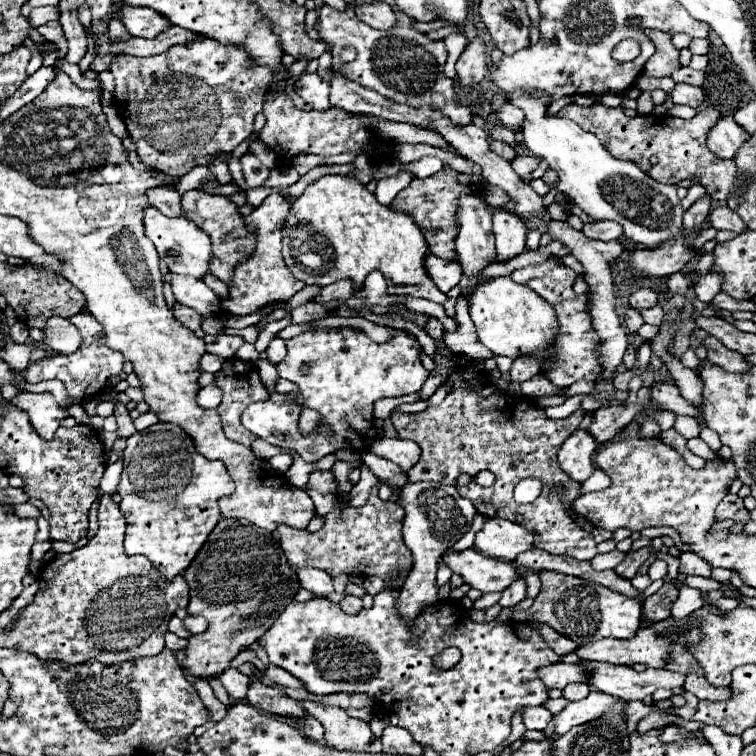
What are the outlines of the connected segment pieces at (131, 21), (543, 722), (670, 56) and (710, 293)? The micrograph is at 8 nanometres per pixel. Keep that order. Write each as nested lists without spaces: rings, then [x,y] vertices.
[[[128,4],[122,6],[120,22],[126,26],[126,30],[132,36],[140,36],[140,38],[156,38],[158,34],[170,28],[170,22],[162,18],[158,12],[150,8],[134,8]]]
[[[534,706],[534,708],[524,708],[522,710],[522,720],[528,730],[544,730],[548,722],[552,720],[552,714],[544,706]]]
[[[646,30],[646,36],[650,36],[650,40],[654,42],[656,52],[646,62],[644,74],[662,78],[662,76],[670,76],[674,70],[678,70],[680,68],[680,62],[678,62],[680,50],[672,44],[672,34],[662,32],[662,30]]]
[[[708,272],[708,274],[704,274],[698,280],[698,284],[696,284],[694,290],[696,290],[696,296],[698,296],[700,302],[710,304],[712,298],[720,292],[720,286],[722,286],[722,276],[720,274],[714,274],[714,272]]]

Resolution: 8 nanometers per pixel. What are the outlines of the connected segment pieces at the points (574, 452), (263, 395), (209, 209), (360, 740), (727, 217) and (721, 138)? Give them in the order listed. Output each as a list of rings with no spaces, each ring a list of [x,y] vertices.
[[[576,430],[560,448],[558,454],[558,464],[560,468],[574,480],[574,482],[584,482],[592,476],[594,466],[592,466],[592,454],[596,450],[596,440],[586,432],[586,430]]]
[[[230,358],[224,362],[224,368],[216,374],[216,386],[222,388],[224,392],[224,398],[222,398],[222,404],[218,406],[218,412],[220,412],[220,418],[222,418],[222,428],[224,428],[224,434],[234,440],[234,442],[240,442],[244,446],[252,446],[252,442],[256,440],[254,434],[250,434],[242,422],[240,422],[240,414],[242,410],[252,404],[252,402],[258,402],[258,400],[268,400],[268,390],[264,388],[256,368],[252,366],[252,362],[244,362],[244,360],[238,360],[238,358]]]
[[[190,190],[190,192],[182,194],[182,216],[192,220],[194,224],[198,224],[198,228],[202,228],[210,236],[212,256],[214,256],[210,260],[210,272],[228,284],[234,274],[234,266],[238,262],[246,260],[246,256],[250,256],[256,246],[256,238],[244,226],[244,220],[238,214],[238,206],[234,202],[230,202],[226,196],[210,196],[204,192]]]
[[[302,700],[302,708],[314,716],[326,730],[324,744],[350,752],[382,752],[380,740],[372,734],[370,724],[350,718],[342,708],[326,706],[314,700]]]
[[[720,206],[720,208],[712,210],[708,218],[710,218],[710,224],[716,230],[732,230],[736,234],[742,234],[742,232],[748,230],[748,226],[744,224],[744,220],[734,210],[730,210],[728,206]]]
[[[732,116],[720,118],[718,124],[708,134],[708,148],[722,160],[730,160],[736,156],[738,148],[750,138],[750,134],[740,128]]]

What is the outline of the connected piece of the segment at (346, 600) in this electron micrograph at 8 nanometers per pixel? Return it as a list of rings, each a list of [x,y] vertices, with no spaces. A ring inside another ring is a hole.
[[[346,594],[340,602],[340,608],[348,614],[358,614],[362,610],[362,598],[358,596],[352,596],[352,594]]]

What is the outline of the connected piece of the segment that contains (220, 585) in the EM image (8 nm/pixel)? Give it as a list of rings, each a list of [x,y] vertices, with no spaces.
[[[222,518],[216,524],[184,578],[190,586],[188,614],[204,616],[210,626],[204,634],[188,638],[182,668],[204,680],[220,676],[230,668],[230,662],[240,650],[250,648],[260,640],[272,626],[272,618],[294,600],[294,594],[300,588],[298,578],[288,566],[280,542],[272,532],[228,518]]]

